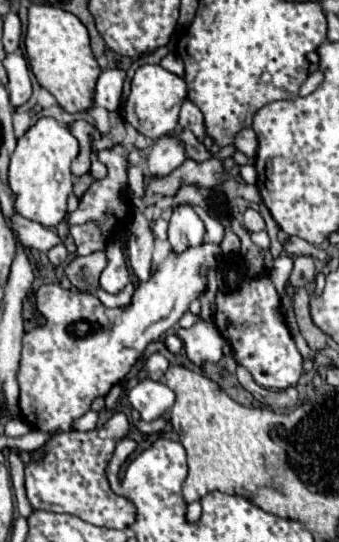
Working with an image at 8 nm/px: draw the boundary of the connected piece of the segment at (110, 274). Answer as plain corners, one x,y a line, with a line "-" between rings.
111,240
107,244
107,266
101,272
101,288
109,294
117,294
121,292
129,282
129,268
125,264
125,256
121,252
121,244
119,240

